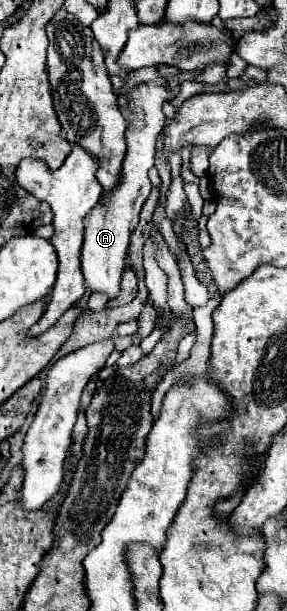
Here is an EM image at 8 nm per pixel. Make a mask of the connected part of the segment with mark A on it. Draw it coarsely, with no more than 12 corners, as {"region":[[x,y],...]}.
{"region":[[162,80],[128,100],[122,186],[86,216],[90,292],[120,296],[130,234],[166,124]]}

